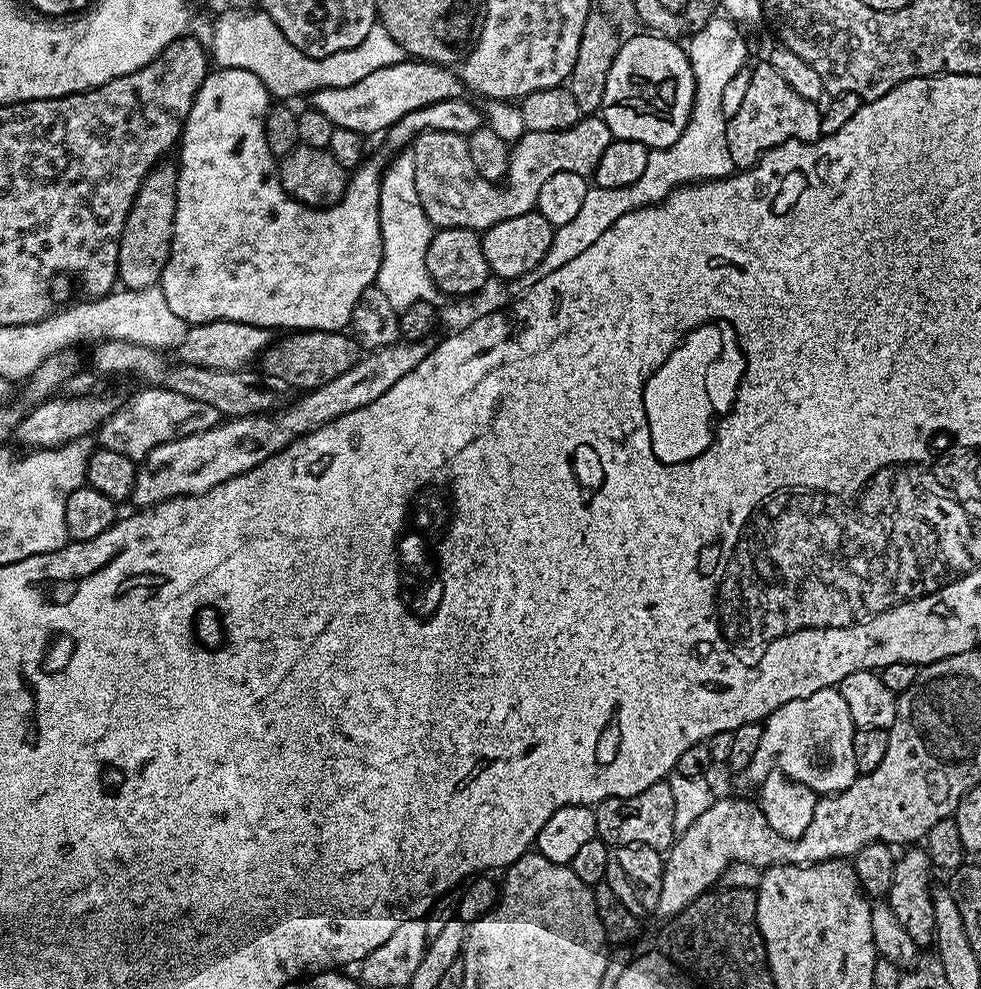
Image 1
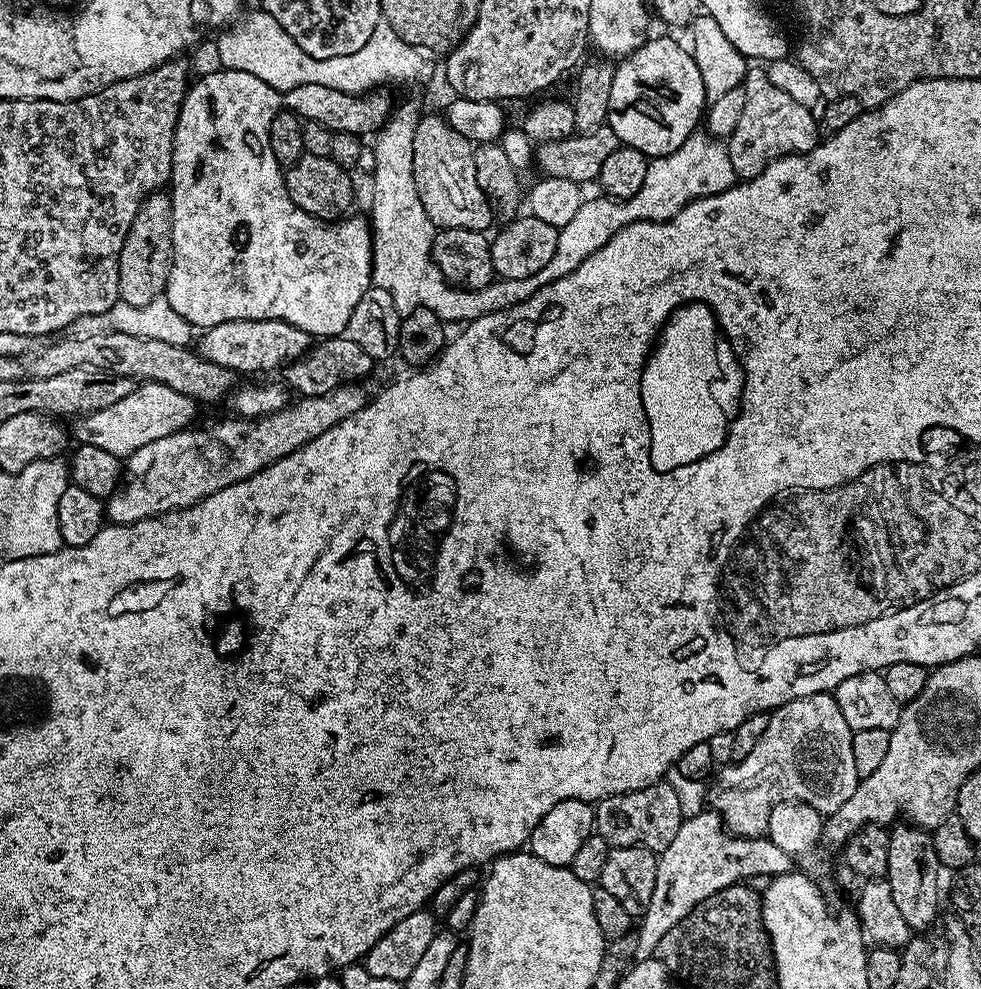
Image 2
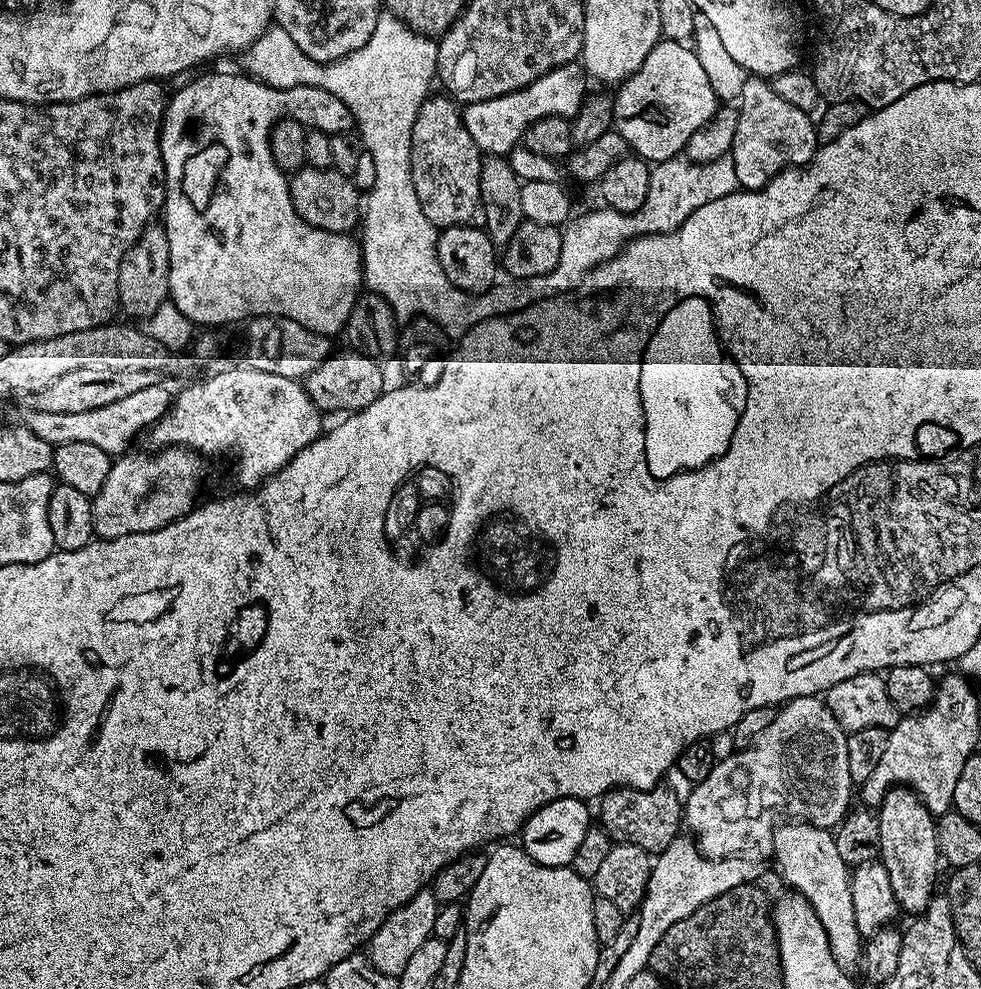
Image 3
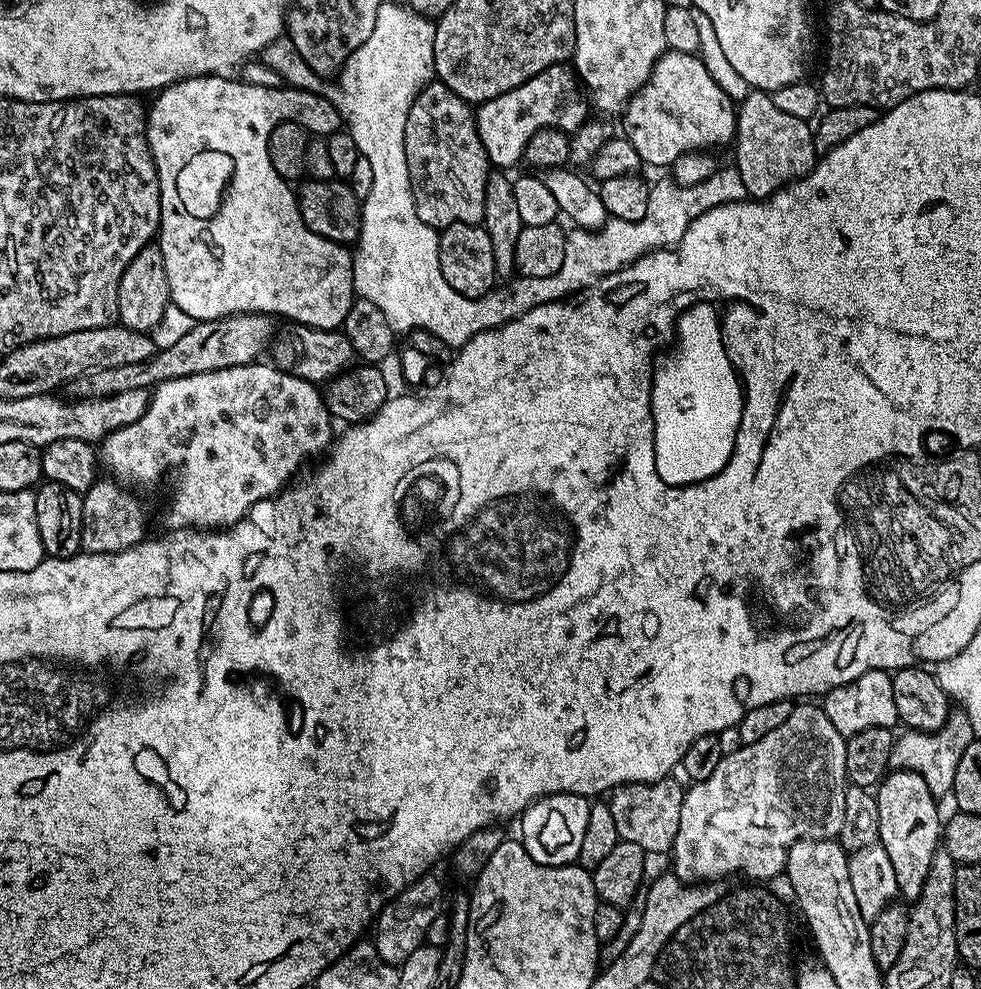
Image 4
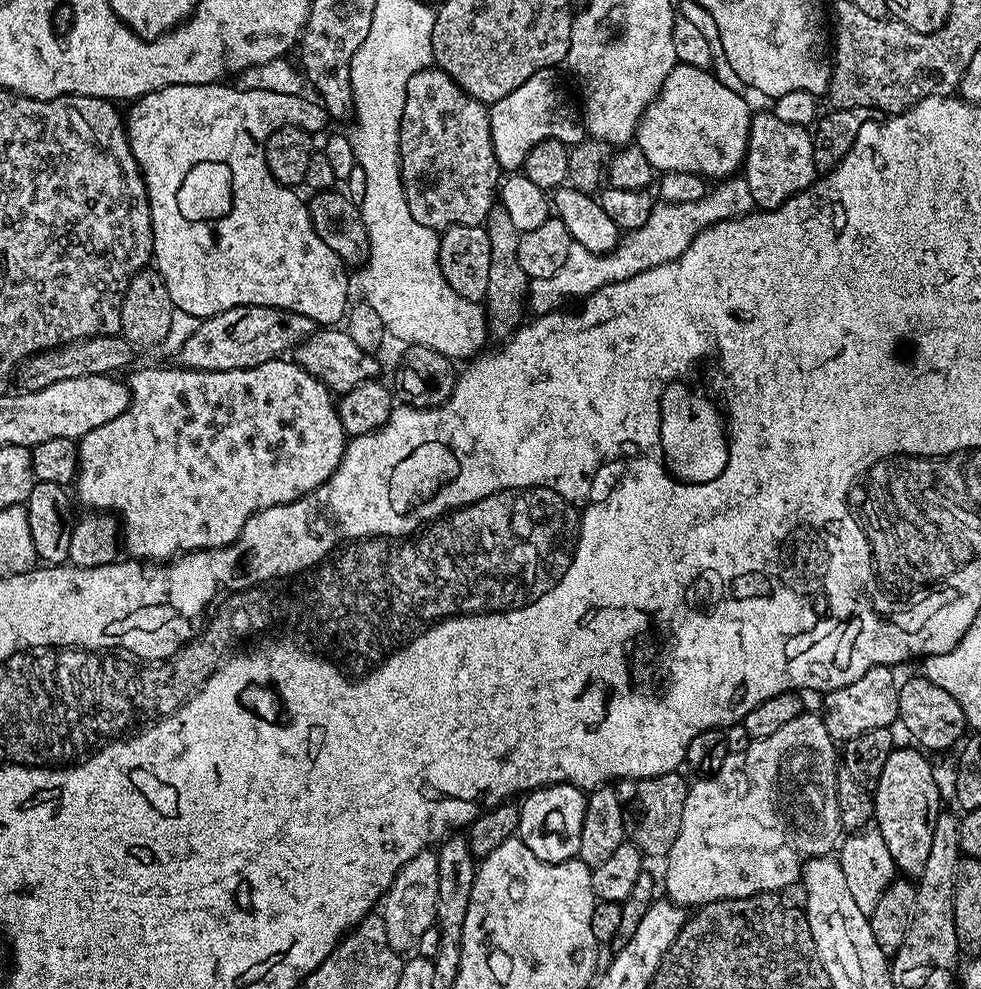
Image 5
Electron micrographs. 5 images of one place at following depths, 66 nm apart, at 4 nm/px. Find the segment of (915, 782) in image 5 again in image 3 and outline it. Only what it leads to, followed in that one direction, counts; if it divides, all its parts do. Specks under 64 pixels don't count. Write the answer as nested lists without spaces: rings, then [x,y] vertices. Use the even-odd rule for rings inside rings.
[[[903,786],[892,788],[884,795],[884,800],[878,806],[878,815],[882,830],[879,863],[886,866],[890,887],[894,890],[894,898],[901,913],[909,912],[909,917],[915,918],[930,906],[937,891],[936,875],[942,869],[936,820],[932,811],[918,798],[918,794]]]

